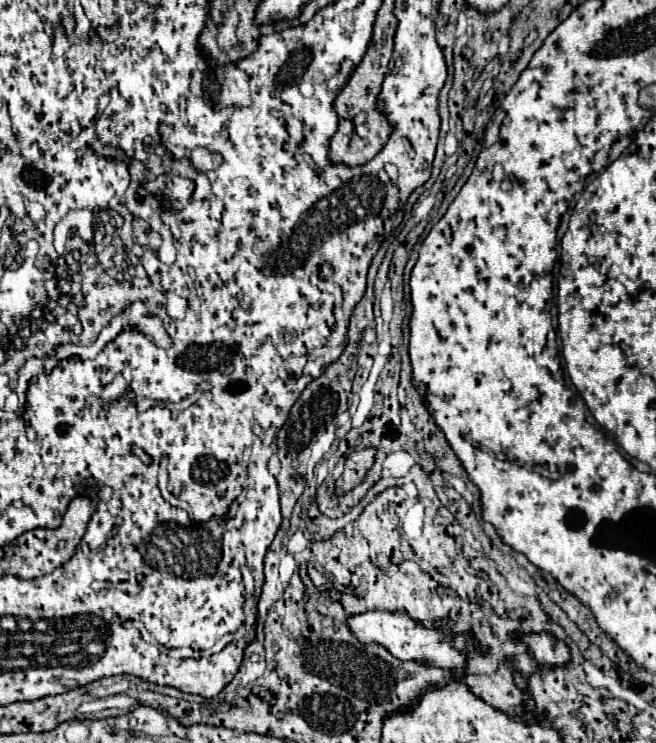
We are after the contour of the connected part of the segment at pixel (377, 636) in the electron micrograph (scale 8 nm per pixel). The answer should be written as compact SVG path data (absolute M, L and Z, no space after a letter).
M370 611L370 613L362 613L362 615L352 615L348 619L348 625L362 643L380 643L394 657L398 657L402 661L420 659L424 665L434 665L434 667L444 667L444 669L462 669L466 665L466 657L460 651L452 649L450 641L446 641L446 637L442 635L440 629L424 629L420 623L412 621L404 613Z

